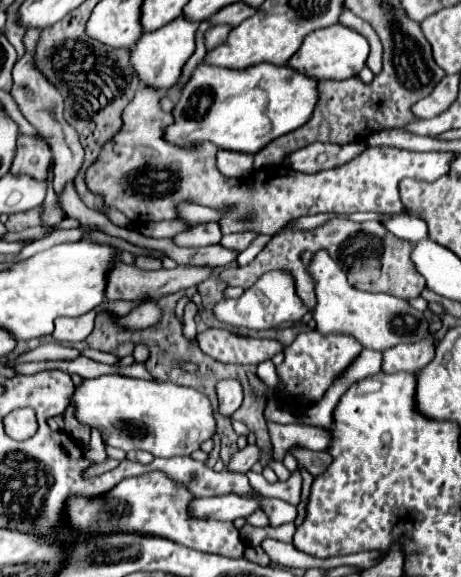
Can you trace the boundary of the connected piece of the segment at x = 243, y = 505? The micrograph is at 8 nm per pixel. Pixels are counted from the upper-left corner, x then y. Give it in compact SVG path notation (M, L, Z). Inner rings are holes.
M236 493L194 499L190 505L190 513L198 519L218 519L218 521L234 521L238 517L248 517L254 511L260 511L262 505L254 497L242 497Z

